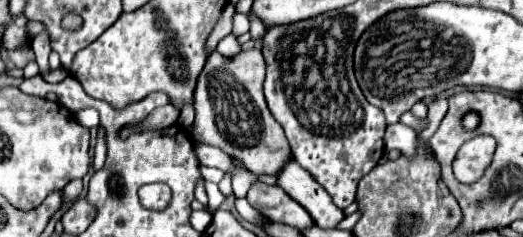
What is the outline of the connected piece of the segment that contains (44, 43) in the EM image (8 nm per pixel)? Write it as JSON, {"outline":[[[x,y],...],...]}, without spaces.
{"outline":[[[40,31],[34,39],[32,39],[32,51],[36,55],[36,63],[40,67],[40,73],[44,71],[52,71],[50,63],[48,63],[48,55],[50,55],[50,35],[48,31]]]}

